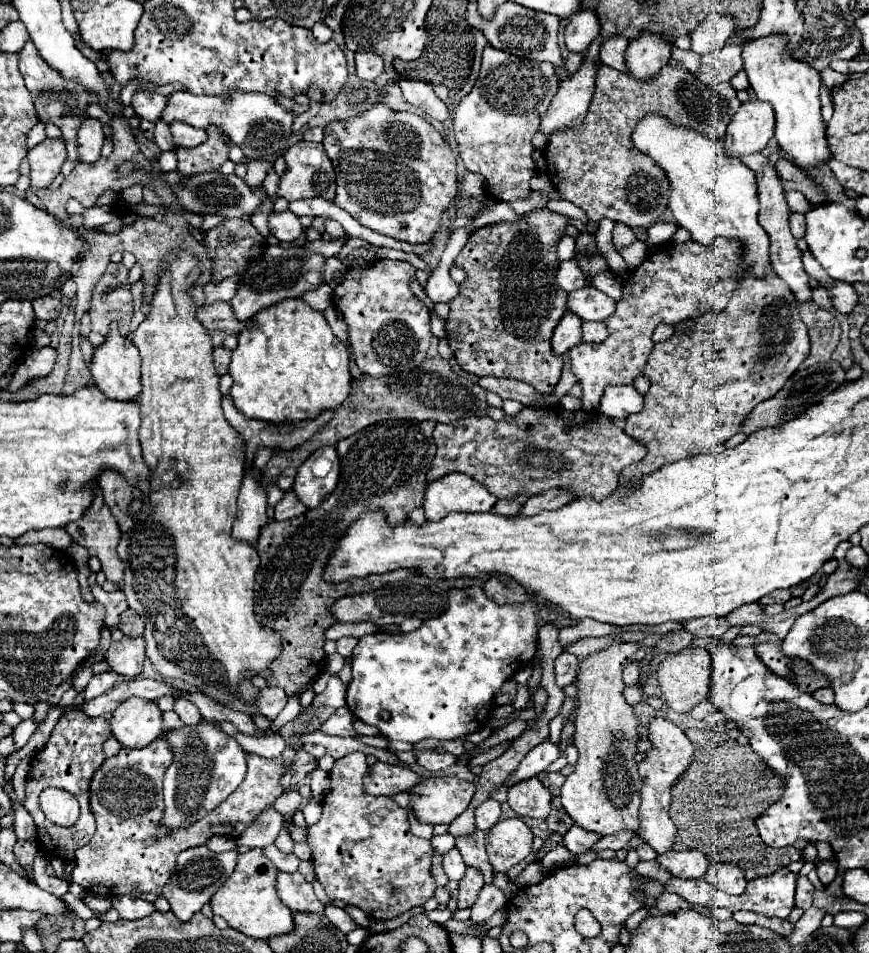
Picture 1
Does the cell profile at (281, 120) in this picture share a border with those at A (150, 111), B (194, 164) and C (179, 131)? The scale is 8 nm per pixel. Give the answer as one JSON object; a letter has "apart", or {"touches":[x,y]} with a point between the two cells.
{"A":{"touches":[165,107]},"B":{"touches":[222,129]},"C":{"touches":[187,123]}}

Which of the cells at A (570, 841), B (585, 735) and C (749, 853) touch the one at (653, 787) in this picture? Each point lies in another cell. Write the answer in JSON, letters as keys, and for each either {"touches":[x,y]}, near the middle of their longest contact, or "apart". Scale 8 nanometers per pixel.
{"A":"apart","B":{"touches":[639,796]},"C":{"touches":[675,785]}}

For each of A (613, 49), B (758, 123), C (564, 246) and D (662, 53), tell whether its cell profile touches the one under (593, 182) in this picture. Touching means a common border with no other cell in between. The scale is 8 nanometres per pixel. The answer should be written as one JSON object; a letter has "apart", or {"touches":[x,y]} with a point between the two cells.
{"A":{"touches":[611,67]},"B":{"touches":[730,120]},"C":"apart","D":{"touches":[645,79]}}

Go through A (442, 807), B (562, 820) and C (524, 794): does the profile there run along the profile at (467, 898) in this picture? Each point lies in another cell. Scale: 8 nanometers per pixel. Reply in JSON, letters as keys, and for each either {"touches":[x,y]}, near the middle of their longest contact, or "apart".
{"A":"apart","B":"apart","C":"apart"}

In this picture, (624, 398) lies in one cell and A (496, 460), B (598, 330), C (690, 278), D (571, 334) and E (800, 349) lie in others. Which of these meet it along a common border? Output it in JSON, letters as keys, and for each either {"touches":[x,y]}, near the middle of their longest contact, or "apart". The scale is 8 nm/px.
{"A":{"touches":[605,414]},"B":"apart","C":{"touches":[606,386]},"D":"apart","E":{"touches":[640,410]}}

